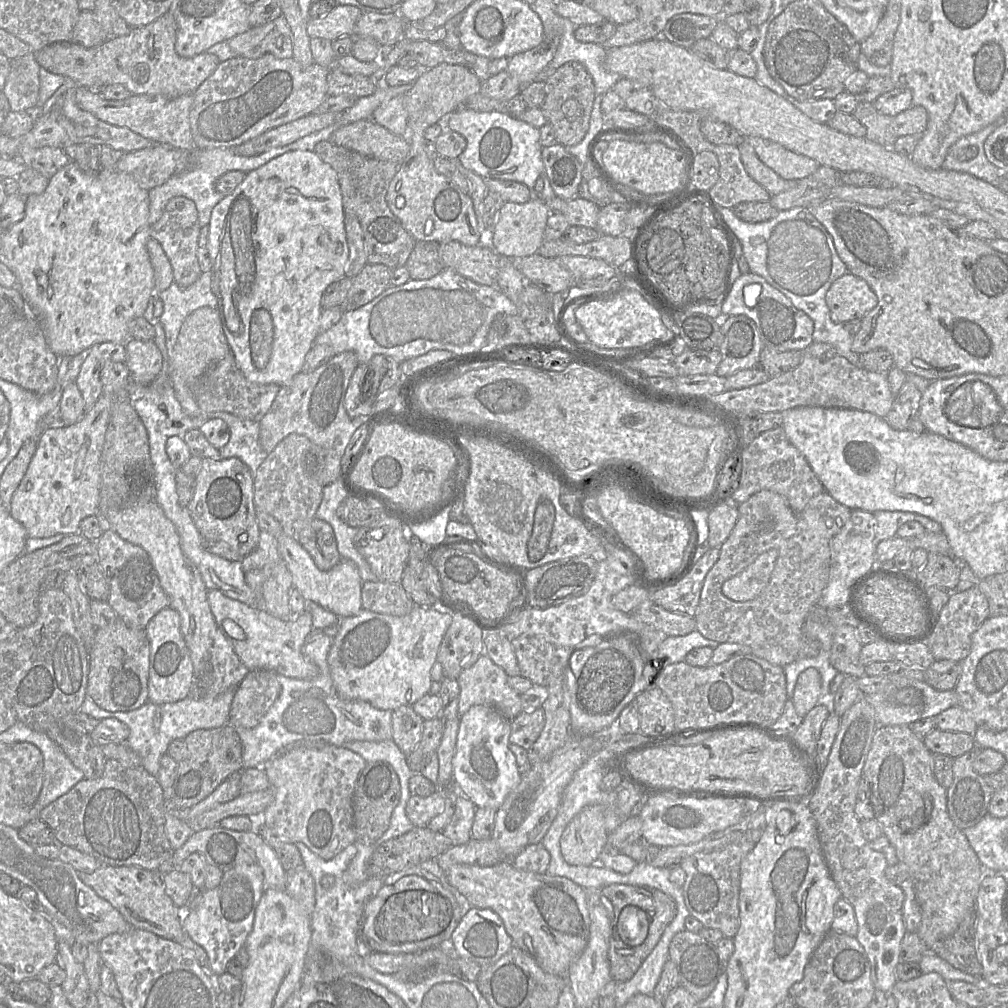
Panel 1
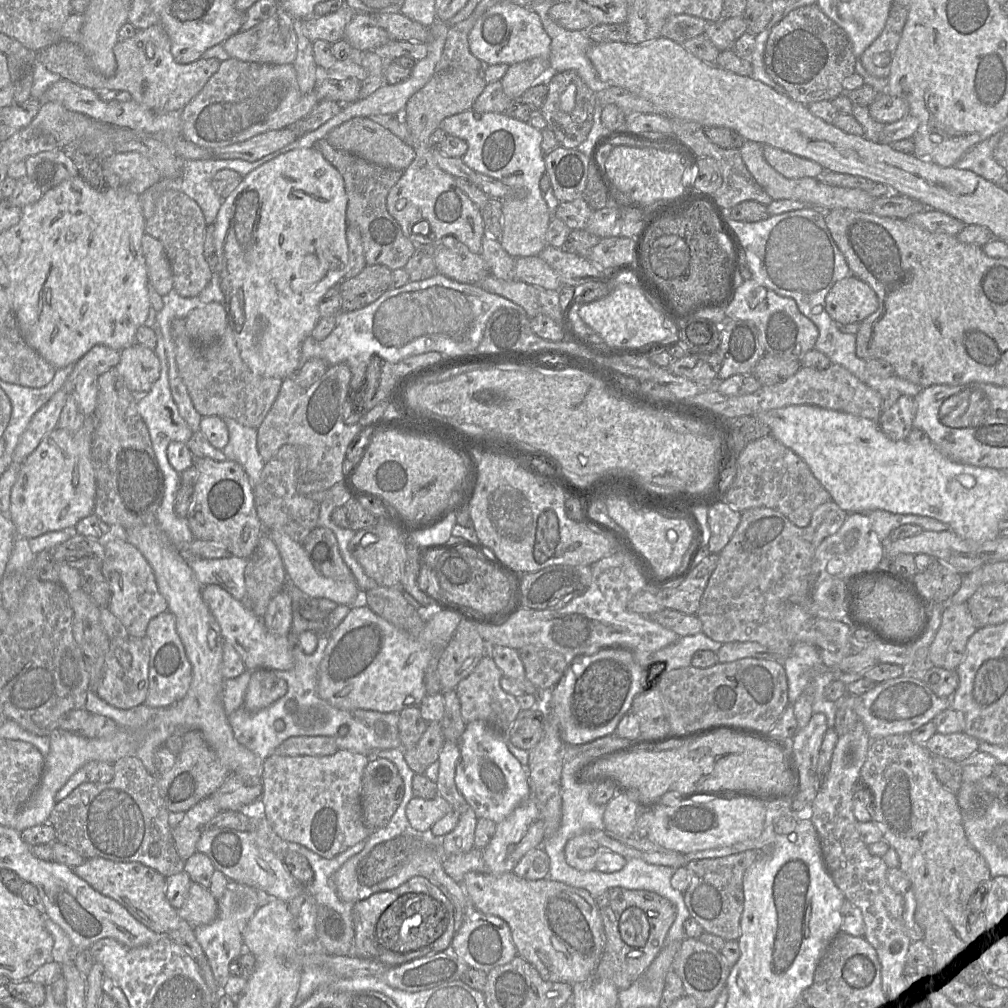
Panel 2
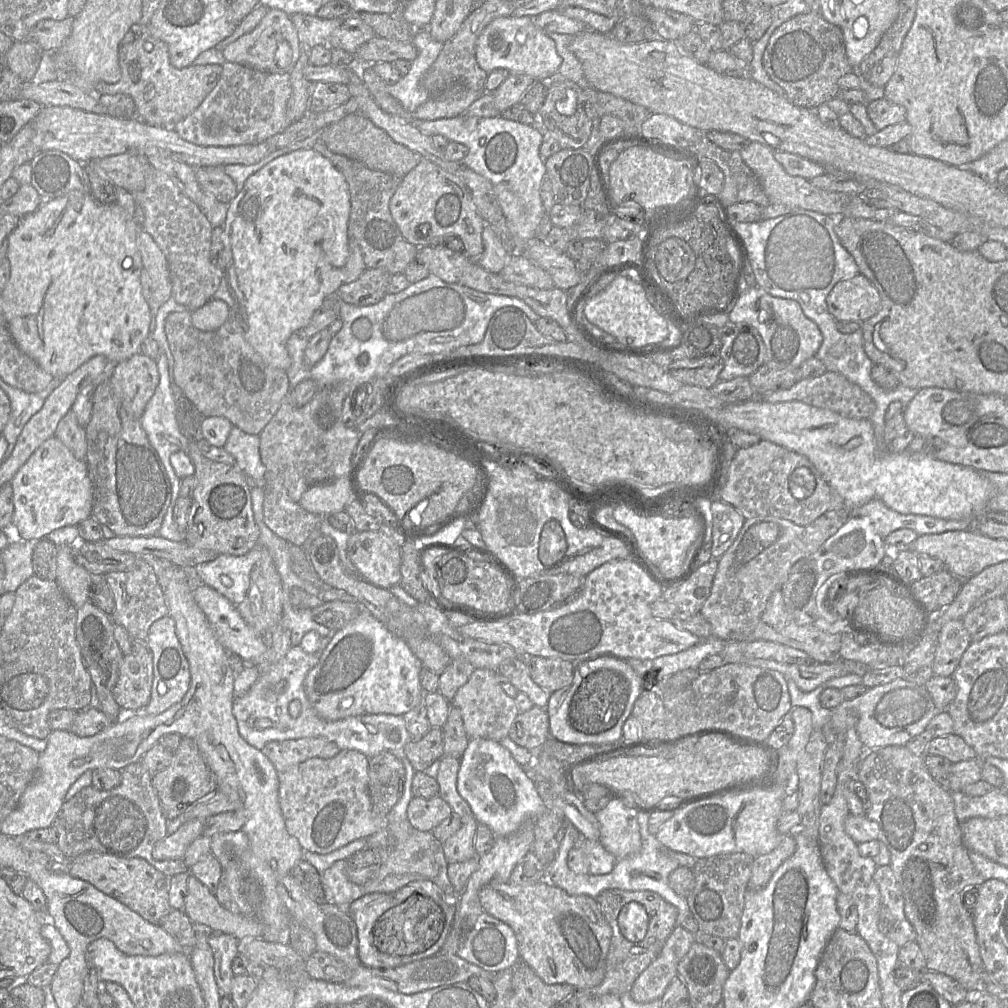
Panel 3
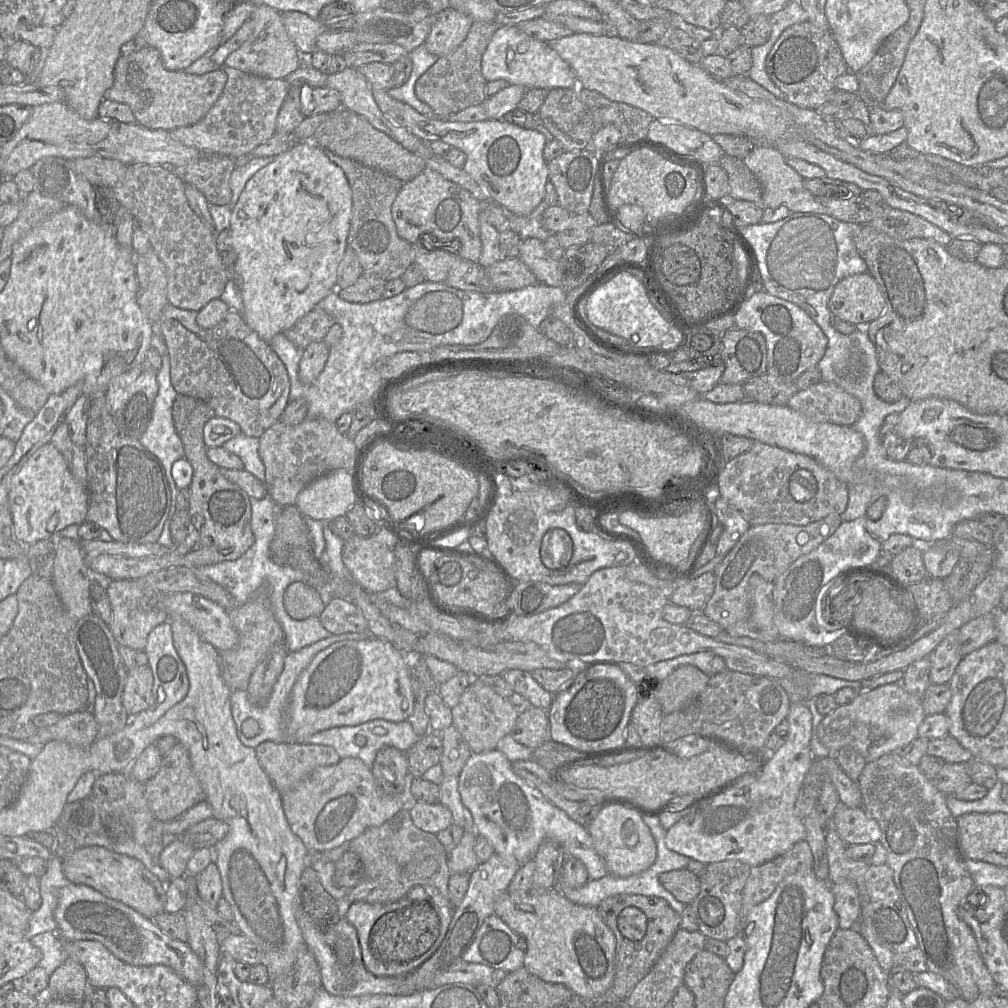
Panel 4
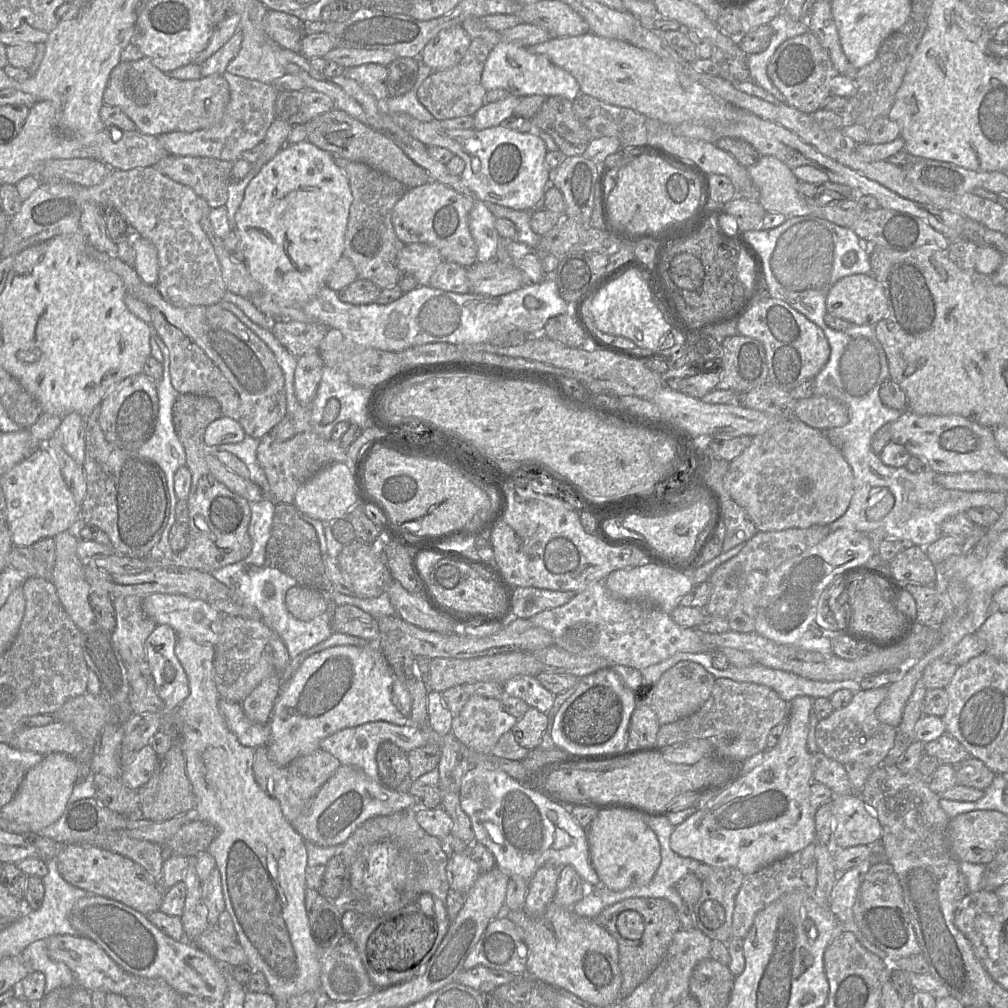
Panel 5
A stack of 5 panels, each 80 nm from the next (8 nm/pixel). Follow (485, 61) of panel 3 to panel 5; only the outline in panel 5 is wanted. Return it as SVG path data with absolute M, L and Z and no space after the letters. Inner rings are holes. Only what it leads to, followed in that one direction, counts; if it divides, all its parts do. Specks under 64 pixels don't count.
M504 41L490 50L482 71L482 84L487 91L501 88L518 97L561 96L573 101L581 93L577 80L549 58L530 52L527 47Z

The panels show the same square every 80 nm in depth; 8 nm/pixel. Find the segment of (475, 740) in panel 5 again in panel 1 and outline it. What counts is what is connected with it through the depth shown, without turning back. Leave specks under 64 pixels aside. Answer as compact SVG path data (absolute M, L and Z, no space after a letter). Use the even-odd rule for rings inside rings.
M485 654L463 670L457 681L460 716L474 705L487 705L511 721L523 710L520 694L508 684L508 675Z

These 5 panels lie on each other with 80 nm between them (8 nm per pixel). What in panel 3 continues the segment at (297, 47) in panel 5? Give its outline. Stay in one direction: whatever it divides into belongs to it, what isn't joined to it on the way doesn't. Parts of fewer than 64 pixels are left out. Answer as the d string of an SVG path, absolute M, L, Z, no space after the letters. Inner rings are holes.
M303 13L290 16L302 46L309 50L316 45L327 44L332 32L343 23L344 18L321 19Z

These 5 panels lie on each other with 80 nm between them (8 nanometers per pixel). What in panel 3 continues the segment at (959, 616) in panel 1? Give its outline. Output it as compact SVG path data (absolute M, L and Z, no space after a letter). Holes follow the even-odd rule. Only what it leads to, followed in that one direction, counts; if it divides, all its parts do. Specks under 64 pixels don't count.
M962 619L945 623L938 633L933 675L952 676L971 642Z

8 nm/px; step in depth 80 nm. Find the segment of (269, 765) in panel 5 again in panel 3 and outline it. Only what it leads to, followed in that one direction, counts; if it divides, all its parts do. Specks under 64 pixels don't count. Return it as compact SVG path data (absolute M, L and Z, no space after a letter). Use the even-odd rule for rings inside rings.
M308 737L284 741L271 741L261 750L277 772L310 758L332 758L340 751L338 746L322 737Z

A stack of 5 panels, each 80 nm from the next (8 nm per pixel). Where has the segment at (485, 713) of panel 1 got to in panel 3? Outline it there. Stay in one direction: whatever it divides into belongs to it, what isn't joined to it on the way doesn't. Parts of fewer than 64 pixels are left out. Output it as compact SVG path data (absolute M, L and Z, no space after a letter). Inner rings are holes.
M469 739L467 748L460 758L457 790L469 804L477 822L488 826L495 838L513 834L525 823L535 820L543 810L543 801L526 769L514 760L509 750L502 746L500 742L490 739Z

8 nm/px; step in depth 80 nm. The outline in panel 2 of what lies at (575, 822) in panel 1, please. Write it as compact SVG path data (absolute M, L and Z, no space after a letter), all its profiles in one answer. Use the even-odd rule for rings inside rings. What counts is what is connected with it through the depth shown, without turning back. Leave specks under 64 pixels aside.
M584 832L568 840L564 848L565 859L569 866L577 870L590 871L595 869L601 849L591 833Z

